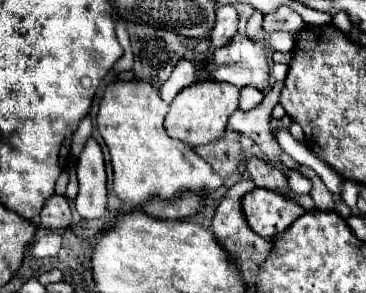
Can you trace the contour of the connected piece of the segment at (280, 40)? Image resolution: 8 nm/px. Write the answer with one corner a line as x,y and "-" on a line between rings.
270,32
268,34
268,48
272,52
292,52
294,38
288,32

